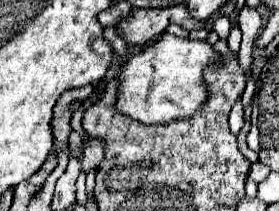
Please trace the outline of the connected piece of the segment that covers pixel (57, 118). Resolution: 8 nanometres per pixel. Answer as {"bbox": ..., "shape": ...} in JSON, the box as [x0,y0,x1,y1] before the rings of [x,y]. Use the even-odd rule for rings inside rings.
{"bbox":[53,86,95,150],"shape":[[[83,86],[83,88],[75,88],[75,90],[67,90],[57,106],[55,106],[55,112],[53,112],[53,136],[55,136],[55,146],[57,150],[61,146],[67,146],[69,144],[69,134],[71,134],[71,116],[73,116],[73,108],[71,104],[73,102],[83,102],[91,96],[95,88],[93,86]]]}

